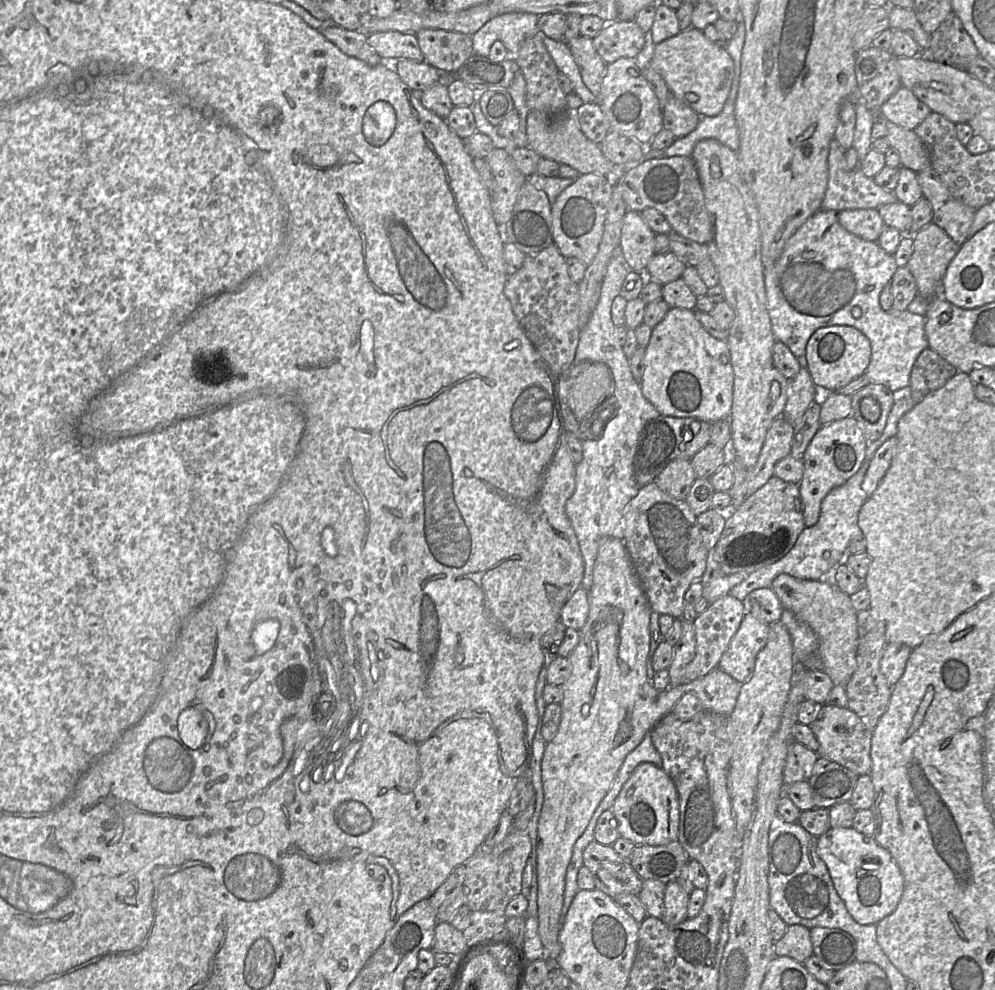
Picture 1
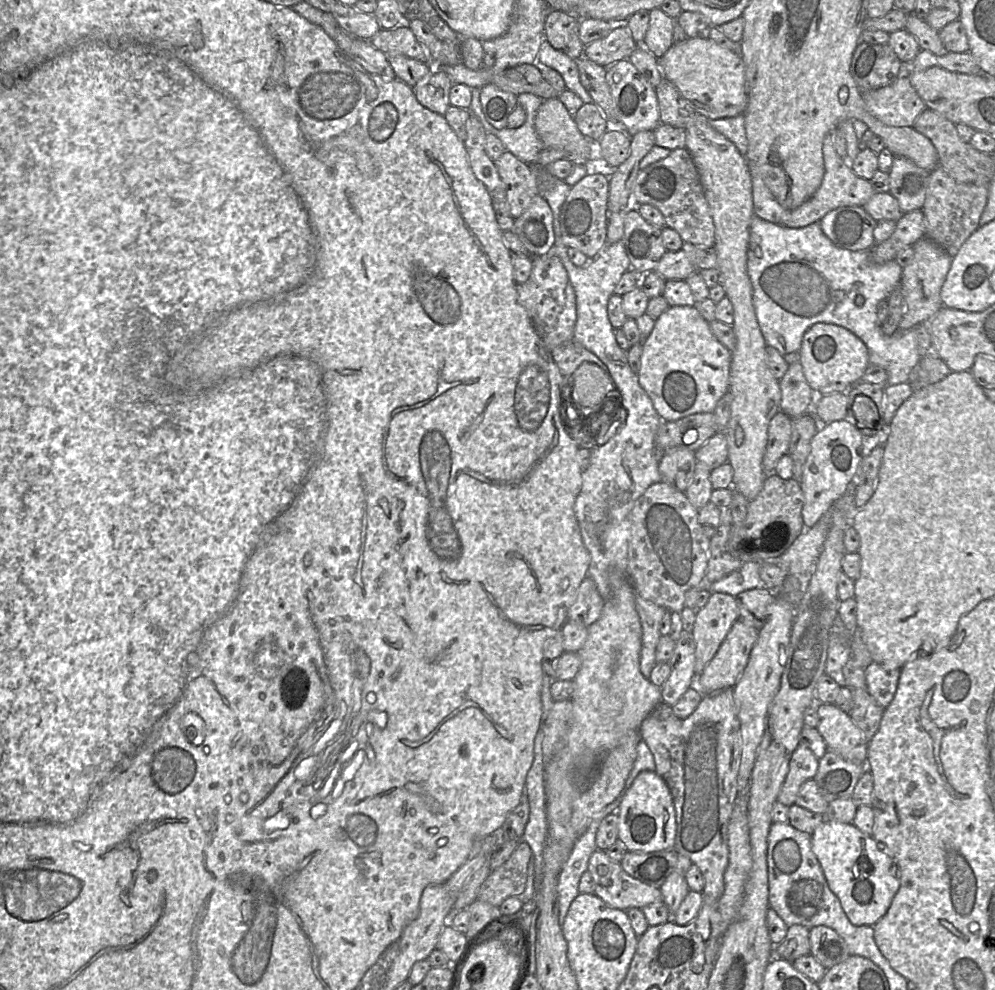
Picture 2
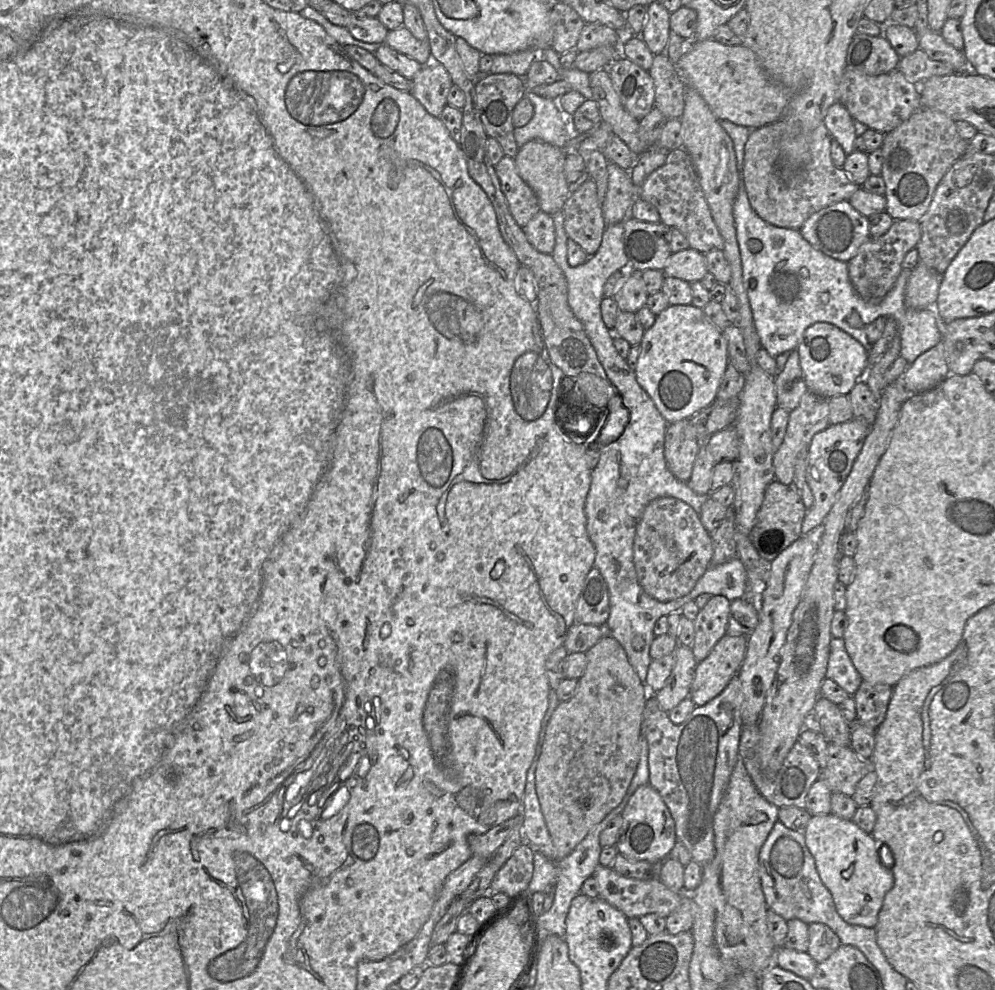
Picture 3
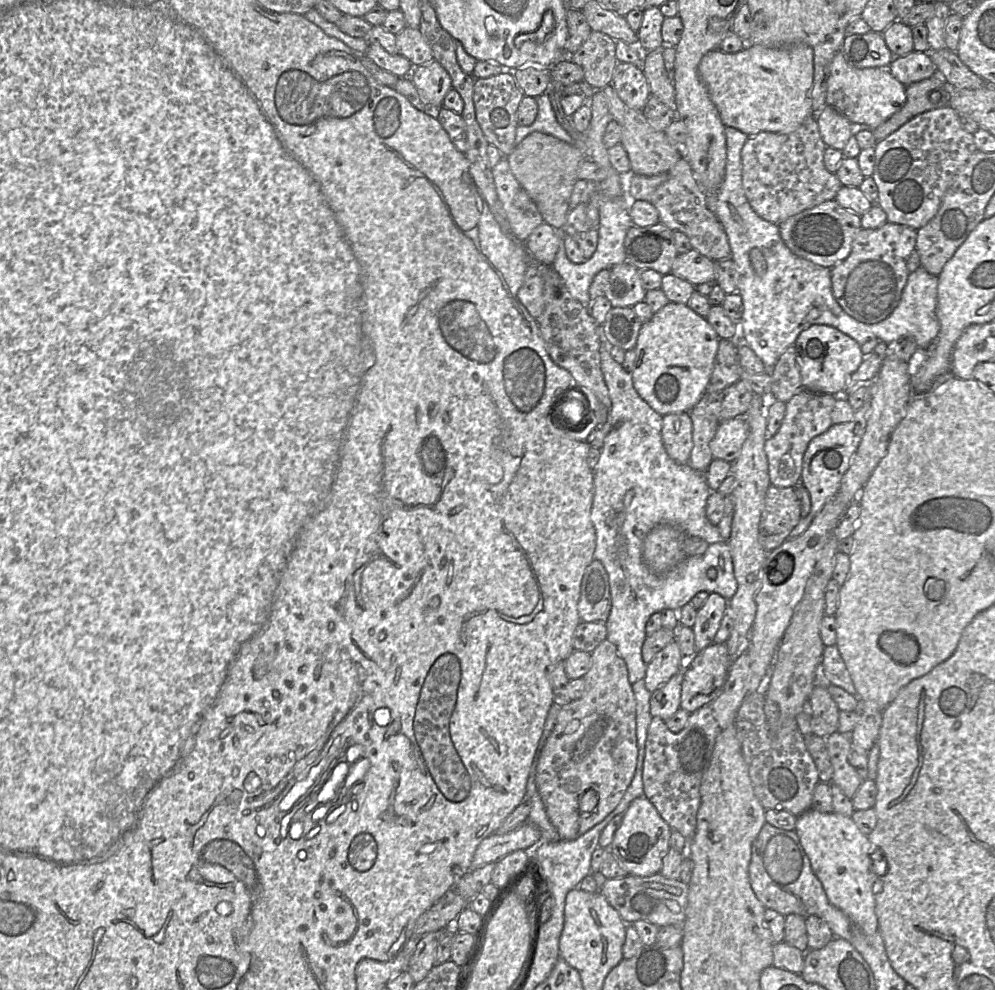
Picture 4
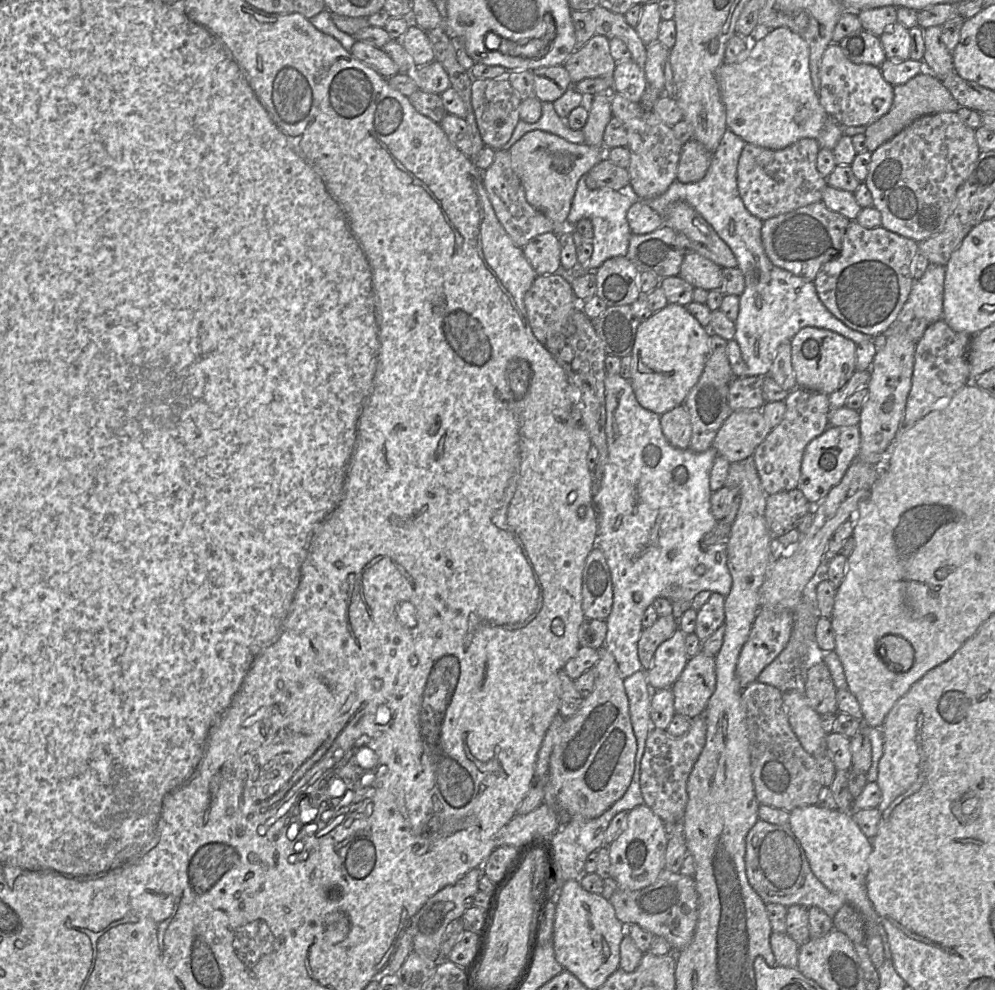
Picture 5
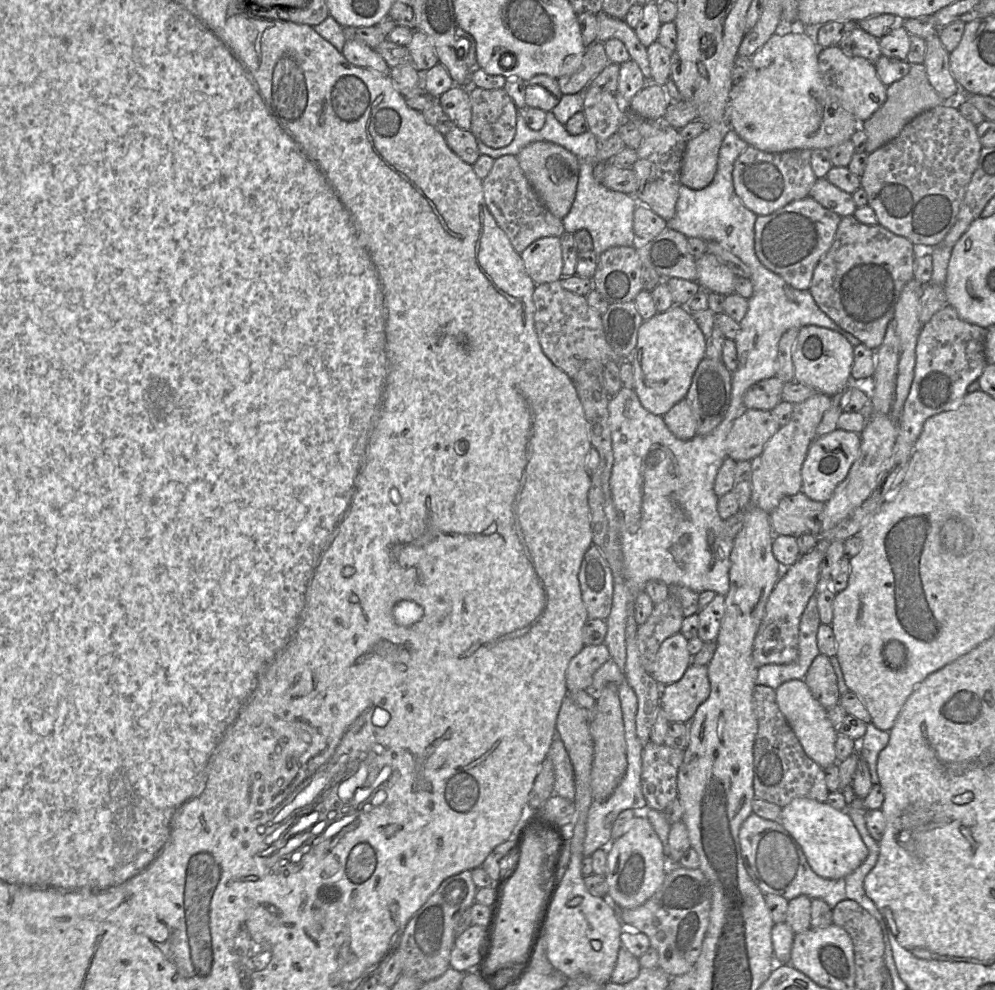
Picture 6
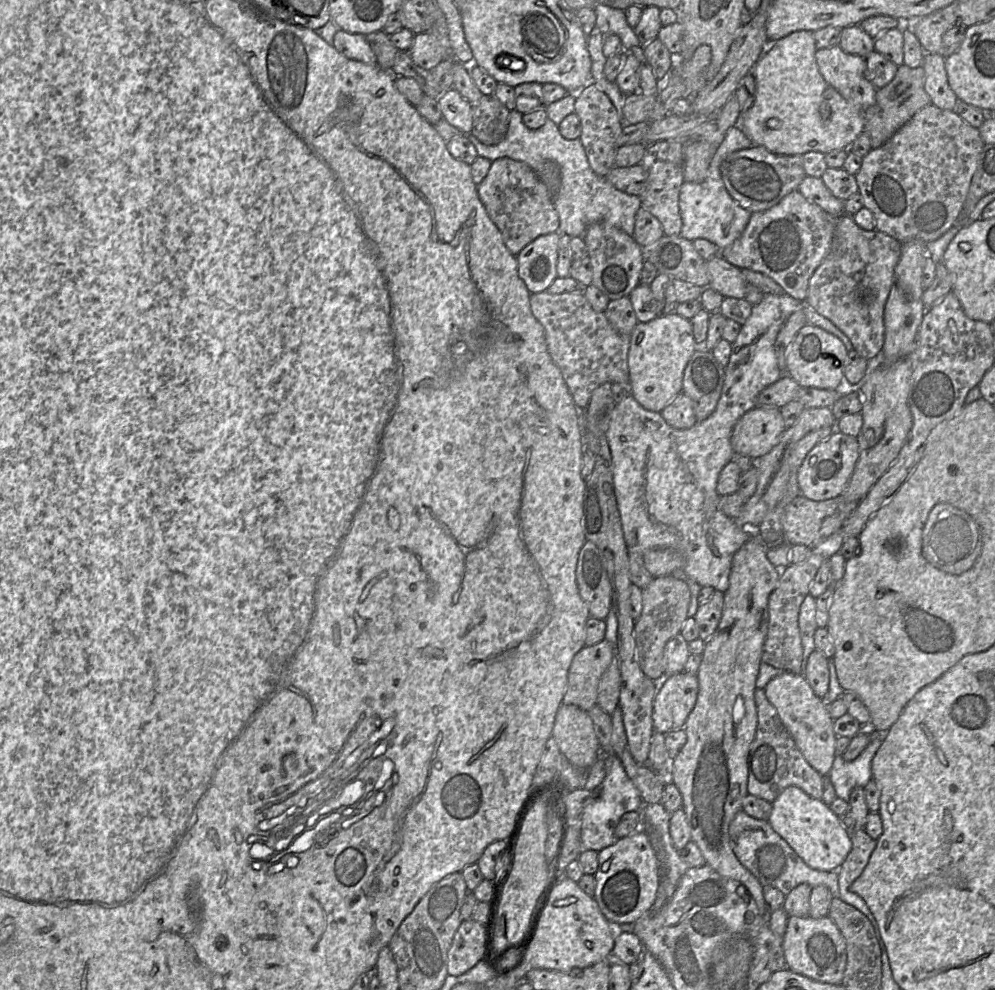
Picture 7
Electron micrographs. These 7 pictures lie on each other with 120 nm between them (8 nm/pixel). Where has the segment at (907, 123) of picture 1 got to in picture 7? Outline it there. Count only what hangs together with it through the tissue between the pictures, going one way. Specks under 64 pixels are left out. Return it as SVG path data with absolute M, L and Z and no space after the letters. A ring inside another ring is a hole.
M839 45L816 49L815 57L822 77L846 100L861 109L874 103L877 88L867 78L865 58L848 54Z

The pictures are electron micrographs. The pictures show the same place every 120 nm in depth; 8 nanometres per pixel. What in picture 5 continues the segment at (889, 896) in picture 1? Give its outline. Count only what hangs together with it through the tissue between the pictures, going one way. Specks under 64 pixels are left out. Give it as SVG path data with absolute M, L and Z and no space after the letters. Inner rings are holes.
M817 804L797 807L789 812L788 826L800 841L815 877L830 892L841 896L862 915L866 927L868 954L873 966L878 969L885 960L879 935L880 920L866 891L872 843L854 820L853 811L826 809Z

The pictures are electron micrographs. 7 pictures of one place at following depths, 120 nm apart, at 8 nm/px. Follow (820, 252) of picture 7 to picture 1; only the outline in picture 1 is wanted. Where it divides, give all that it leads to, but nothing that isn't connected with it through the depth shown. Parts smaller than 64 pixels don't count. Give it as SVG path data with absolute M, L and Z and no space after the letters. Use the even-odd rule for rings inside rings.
M851 209L838 212L839 223L866 241L878 240L885 225L878 209Z

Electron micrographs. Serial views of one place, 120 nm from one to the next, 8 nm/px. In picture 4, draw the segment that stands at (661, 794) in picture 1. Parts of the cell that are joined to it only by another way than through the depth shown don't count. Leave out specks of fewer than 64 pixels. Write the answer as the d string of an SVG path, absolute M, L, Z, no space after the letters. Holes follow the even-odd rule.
M641 796L634 799L624 812L622 823L616 830L612 843L605 849L608 849L614 855L628 875L640 877L652 876L660 873L662 860L670 849L671 832L671 827L663 820L655 806L645 796Z

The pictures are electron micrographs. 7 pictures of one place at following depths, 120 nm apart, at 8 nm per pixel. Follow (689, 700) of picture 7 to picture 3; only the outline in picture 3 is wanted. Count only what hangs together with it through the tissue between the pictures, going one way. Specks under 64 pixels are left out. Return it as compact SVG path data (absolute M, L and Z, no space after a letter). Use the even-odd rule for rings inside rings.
M726 634L709 655L697 663L689 693L689 698L696 706L702 706L714 699L738 675L747 646L747 637Z

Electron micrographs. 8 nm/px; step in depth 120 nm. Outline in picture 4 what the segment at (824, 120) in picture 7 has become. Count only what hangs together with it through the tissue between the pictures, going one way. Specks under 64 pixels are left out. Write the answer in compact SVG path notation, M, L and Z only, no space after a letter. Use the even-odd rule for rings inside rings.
M746 44L745 48L736 53L726 53L721 49L711 50L702 57L698 72L724 126L736 128L748 136L759 132L789 133L814 115L811 98L813 50L806 44L784 48Z

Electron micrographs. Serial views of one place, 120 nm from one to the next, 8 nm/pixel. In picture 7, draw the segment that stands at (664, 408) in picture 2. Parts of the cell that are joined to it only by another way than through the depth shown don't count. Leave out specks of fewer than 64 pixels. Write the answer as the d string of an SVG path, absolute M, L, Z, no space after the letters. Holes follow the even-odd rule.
M675 312L660 315L647 323L638 322L630 334L628 351L631 395L644 409L661 412L678 394L682 393L684 370L698 347L690 320Z

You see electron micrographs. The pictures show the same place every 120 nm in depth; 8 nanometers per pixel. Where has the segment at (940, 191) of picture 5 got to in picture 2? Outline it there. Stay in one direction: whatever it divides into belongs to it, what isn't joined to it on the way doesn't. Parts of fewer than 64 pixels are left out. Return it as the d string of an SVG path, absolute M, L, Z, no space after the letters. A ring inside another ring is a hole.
M894 157L889 173L890 193L904 213L922 210L930 173L908 158Z

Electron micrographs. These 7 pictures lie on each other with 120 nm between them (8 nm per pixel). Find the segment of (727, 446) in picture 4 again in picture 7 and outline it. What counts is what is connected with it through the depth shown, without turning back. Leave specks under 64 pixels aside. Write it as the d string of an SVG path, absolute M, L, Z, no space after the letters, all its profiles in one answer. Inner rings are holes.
M757 406L749 410L732 431L731 445L735 456L758 459L766 455L778 444L785 429L780 408Z

